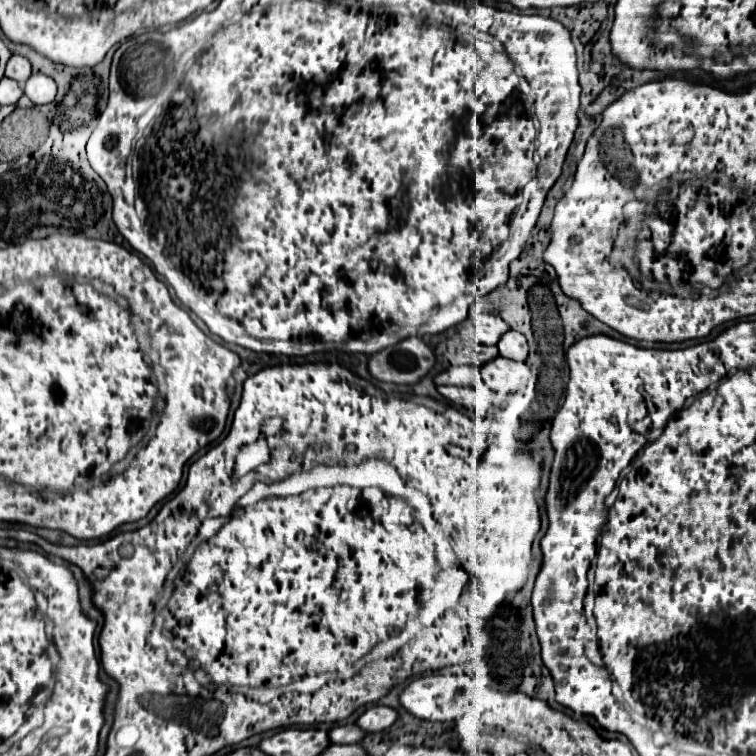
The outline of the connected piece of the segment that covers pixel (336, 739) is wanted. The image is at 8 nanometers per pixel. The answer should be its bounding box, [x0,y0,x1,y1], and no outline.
[328,725,364,743]

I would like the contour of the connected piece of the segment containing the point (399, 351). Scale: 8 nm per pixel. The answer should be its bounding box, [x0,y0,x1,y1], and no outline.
[368,337,434,383]

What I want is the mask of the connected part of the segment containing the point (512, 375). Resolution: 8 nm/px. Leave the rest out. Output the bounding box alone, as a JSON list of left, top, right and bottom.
[480,355,530,393]

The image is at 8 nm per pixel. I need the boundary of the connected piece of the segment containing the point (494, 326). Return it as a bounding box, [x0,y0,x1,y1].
[470,313,510,345]

